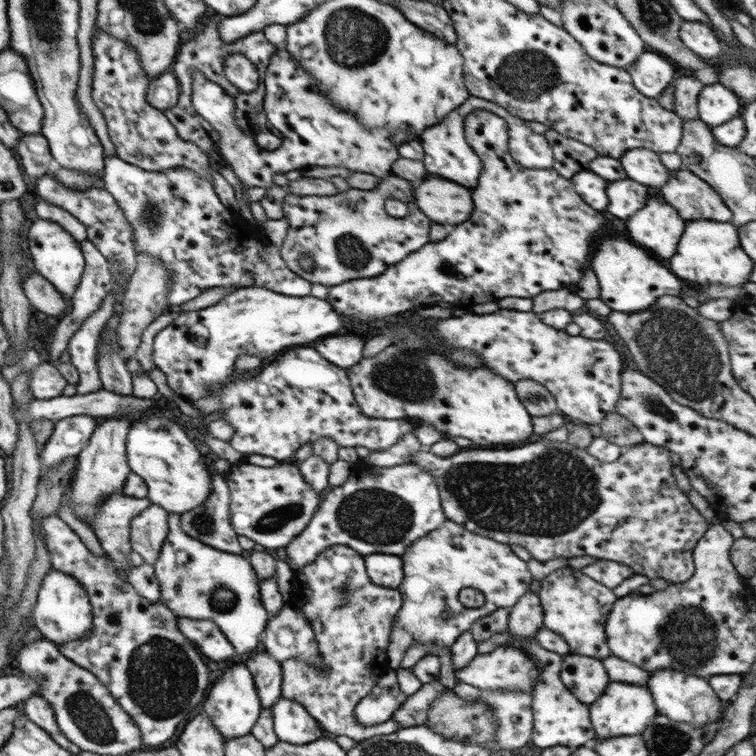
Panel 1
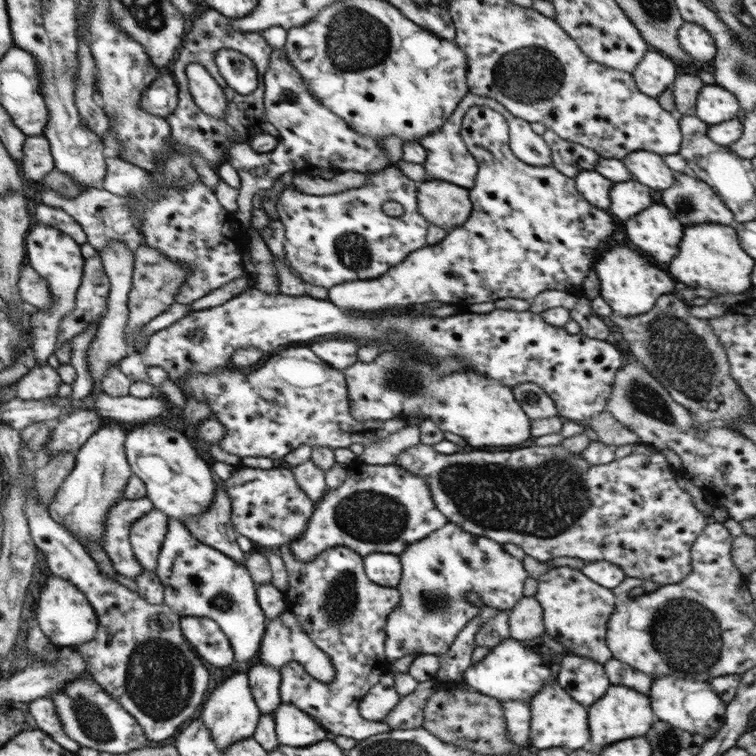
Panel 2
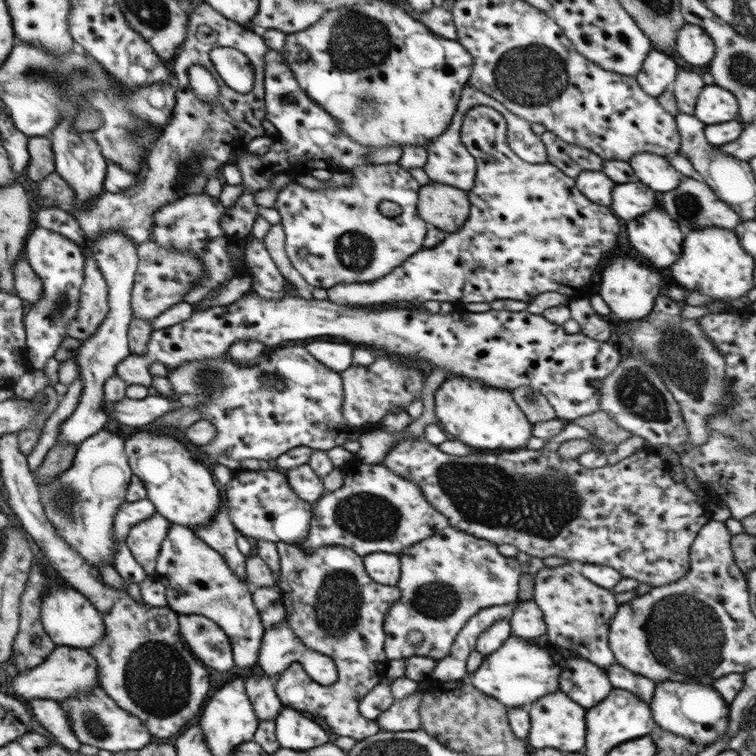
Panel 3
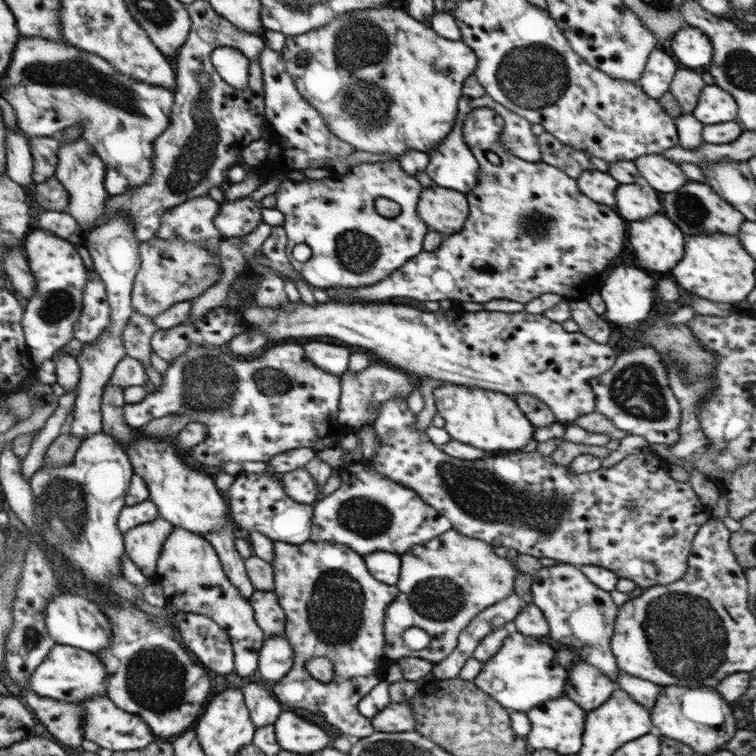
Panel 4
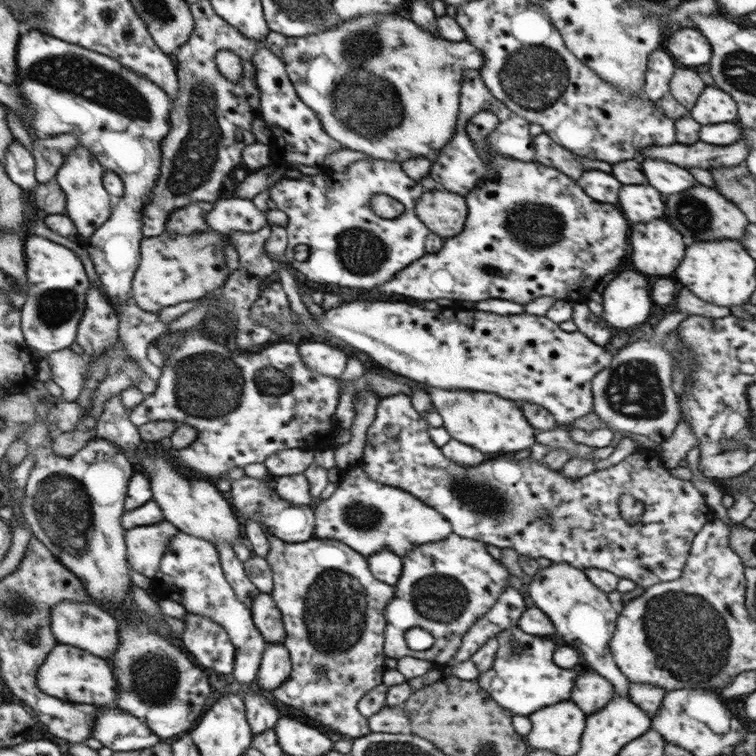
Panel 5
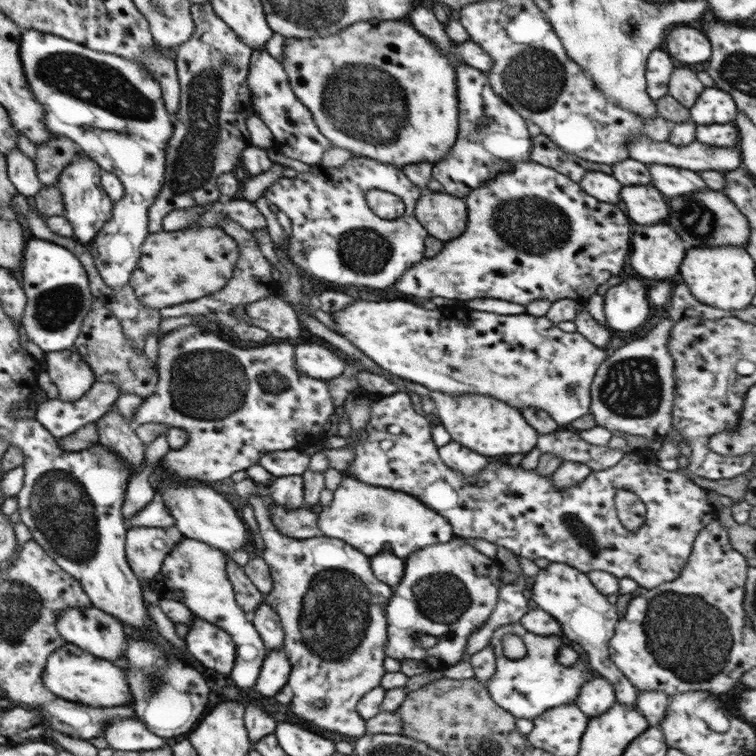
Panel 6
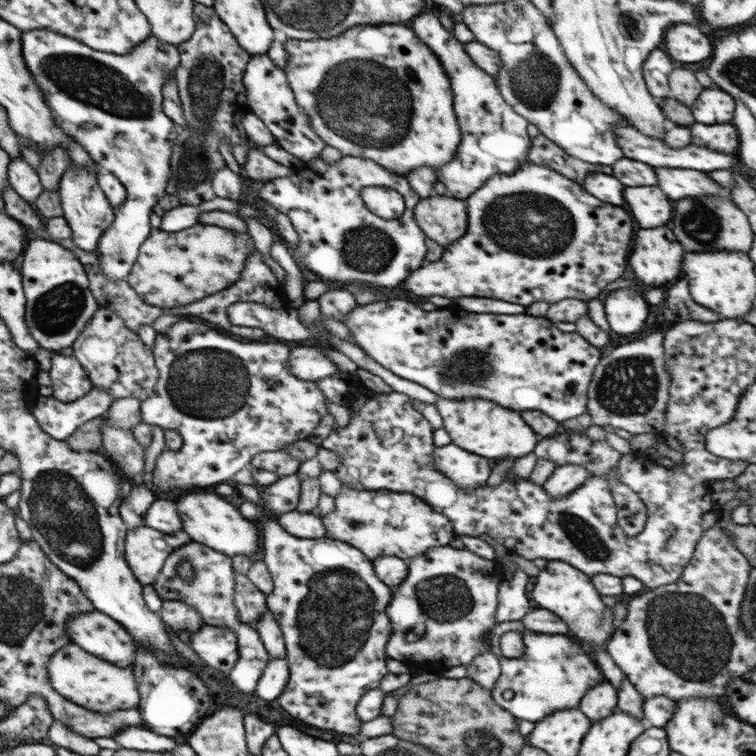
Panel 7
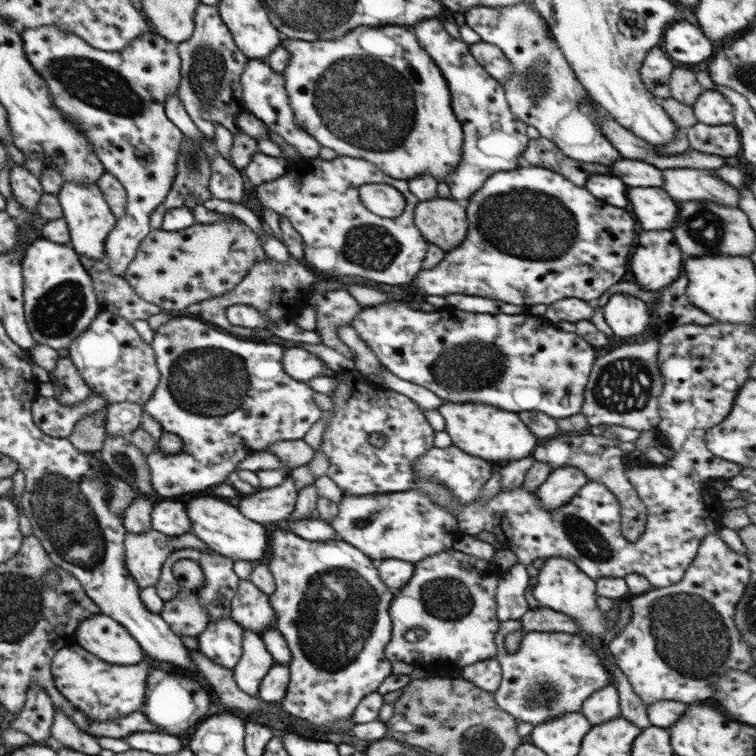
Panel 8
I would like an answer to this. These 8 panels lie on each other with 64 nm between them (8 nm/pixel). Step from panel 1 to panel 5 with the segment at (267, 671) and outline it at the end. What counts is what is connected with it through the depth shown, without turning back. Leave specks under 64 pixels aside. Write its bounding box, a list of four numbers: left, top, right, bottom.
[241,690,280,736]

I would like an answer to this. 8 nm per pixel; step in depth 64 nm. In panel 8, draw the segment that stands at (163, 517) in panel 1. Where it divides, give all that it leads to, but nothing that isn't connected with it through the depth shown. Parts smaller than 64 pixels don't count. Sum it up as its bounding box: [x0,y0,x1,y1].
[123,529,213,589]

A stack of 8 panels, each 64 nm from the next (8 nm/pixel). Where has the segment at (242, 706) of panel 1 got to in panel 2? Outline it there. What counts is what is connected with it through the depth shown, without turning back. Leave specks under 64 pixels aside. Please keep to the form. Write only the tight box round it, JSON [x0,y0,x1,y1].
[198,671,261,753]

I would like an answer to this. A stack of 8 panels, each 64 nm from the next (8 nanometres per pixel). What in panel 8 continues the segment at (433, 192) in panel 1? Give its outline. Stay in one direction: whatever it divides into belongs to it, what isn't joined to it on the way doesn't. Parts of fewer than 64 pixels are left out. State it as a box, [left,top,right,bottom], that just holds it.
[413,197,466,252]

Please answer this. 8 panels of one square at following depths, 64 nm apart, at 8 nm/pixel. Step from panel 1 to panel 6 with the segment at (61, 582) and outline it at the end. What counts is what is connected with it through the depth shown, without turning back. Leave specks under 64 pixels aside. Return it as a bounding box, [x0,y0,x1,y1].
[55,606,127,663]

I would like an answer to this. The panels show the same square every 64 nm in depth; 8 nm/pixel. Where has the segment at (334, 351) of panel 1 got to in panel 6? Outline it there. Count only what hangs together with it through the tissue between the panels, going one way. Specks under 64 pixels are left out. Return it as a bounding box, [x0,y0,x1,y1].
[293,341,343,381]

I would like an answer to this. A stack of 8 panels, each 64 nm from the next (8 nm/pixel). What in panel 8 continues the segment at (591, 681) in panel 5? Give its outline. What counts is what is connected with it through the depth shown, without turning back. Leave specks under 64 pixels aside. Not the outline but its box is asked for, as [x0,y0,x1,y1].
[579,685,619,725]

